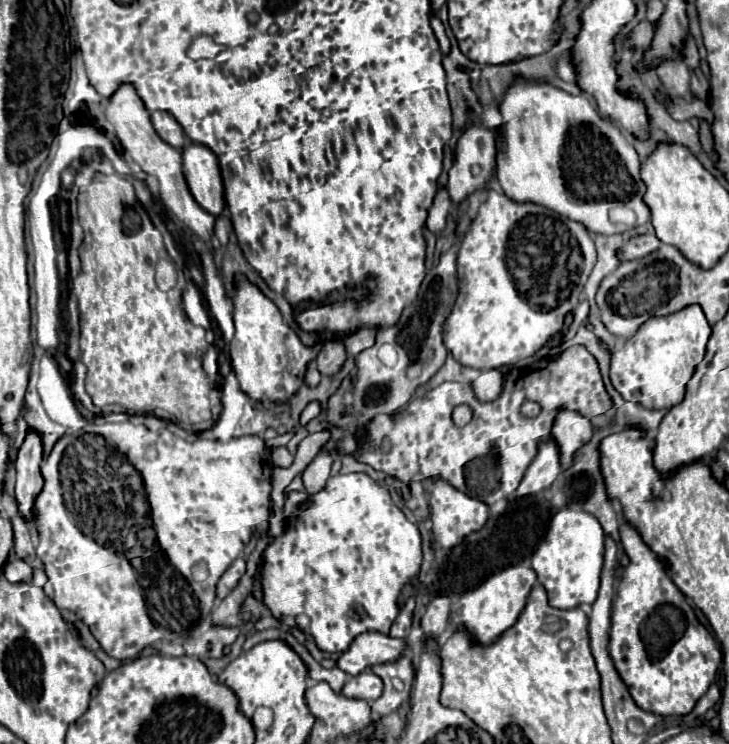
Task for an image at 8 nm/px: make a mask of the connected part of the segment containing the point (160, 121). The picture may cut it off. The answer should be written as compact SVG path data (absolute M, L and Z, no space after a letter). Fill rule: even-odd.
M153 112L151 114L153 128L157 130L159 138L167 144L171 144L177 150L183 150L187 146L187 138L183 134L183 128L175 122L175 118L167 112Z

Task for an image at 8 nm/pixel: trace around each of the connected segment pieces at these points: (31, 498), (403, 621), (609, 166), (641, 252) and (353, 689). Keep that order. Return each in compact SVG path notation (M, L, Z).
M29 430L15 462L15 468L17 468L15 500L17 500L17 508L21 516L27 522L35 520L35 498L39 496L43 488L43 478L39 472L41 456L43 456L41 438Z
M409 598L403 608L399 610L399 616L395 618L393 626L391 626L391 636L397 636L397 638L407 638L409 630L411 630L411 622L413 622L413 610L415 610L415 599Z
M517 78L501 100L501 114L505 118L507 148L503 156L497 158L497 180L511 200L541 204L585 224L585 228L595 234L617 234L617 224L609 218L611 208L627 206L633 212L637 212L637 208L641 210L643 192L647 188L639 176L641 160L621 128L609 118L601 118L587 96L571 96L551 84Z
M643 234L643 236L635 236L631 238L623 250L621 250L621 260L637 260L643 256L649 256L651 252L655 252L655 248L659 248L661 242L655 234Z
M365 670L357 676L351 676L343 688L347 698L361 698L361 700L377 700L383 694L383 682L371 670Z

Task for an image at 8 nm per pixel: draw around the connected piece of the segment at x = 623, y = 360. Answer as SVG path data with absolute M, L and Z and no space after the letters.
M697 304L671 316L653 316L613 354L611 384L627 402L637 402L645 408L673 408L683 400L685 384L703 360L709 338L711 324Z

